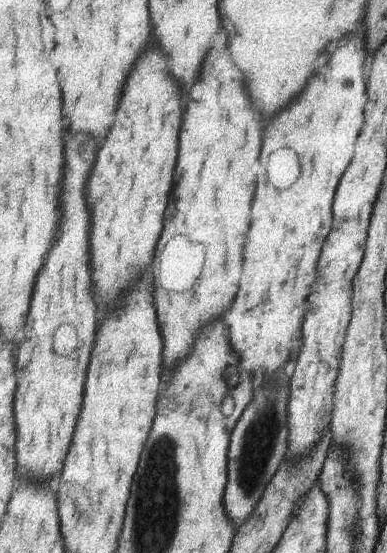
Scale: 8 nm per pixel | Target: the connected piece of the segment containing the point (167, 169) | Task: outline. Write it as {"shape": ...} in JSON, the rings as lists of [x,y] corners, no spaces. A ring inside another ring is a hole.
{"shape":[[[154,45],[134,65],[126,81],[126,89],[120,99],[116,113],[116,125],[100,149],[100,161],[96,161],[96,173],[88,181],[88,197],[92,197],[92,215],[96,217],[96,233],[92,233],[92,267],[96,269],[96,301],[114,305],[116,297],[134,281],[132,277],[142,275],[150,269],[152,253],[164,231],[164,215],[170,203],[174,187],[174,169],[180,149],[182,129],[182,87],[166,71],[170,67],[168,55]]]}

